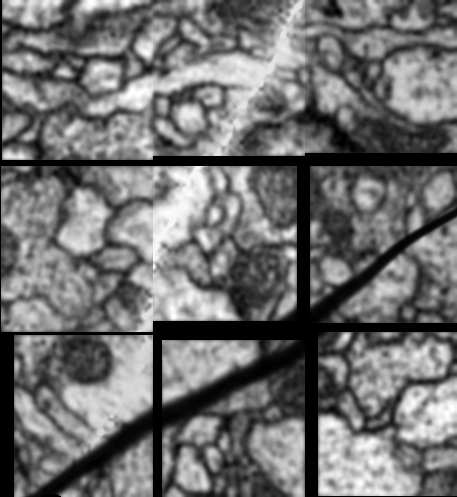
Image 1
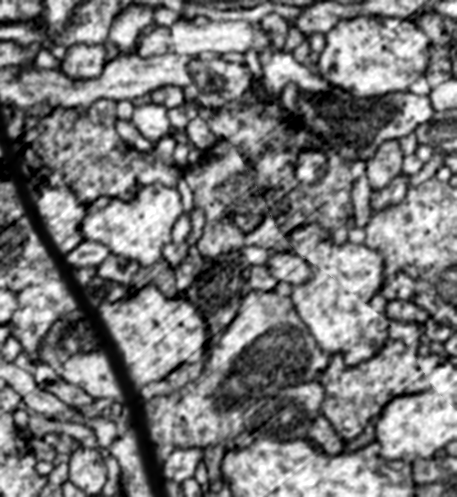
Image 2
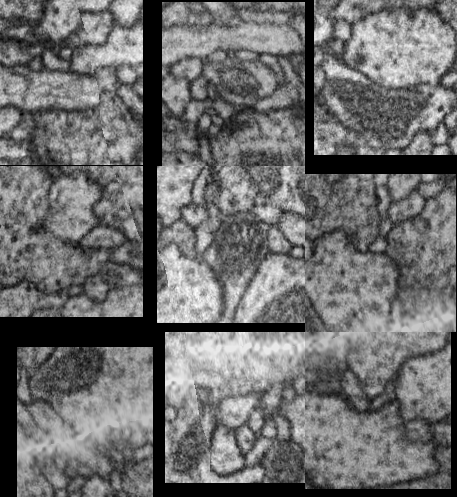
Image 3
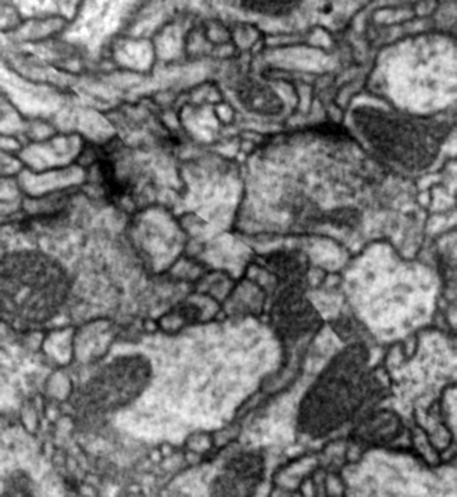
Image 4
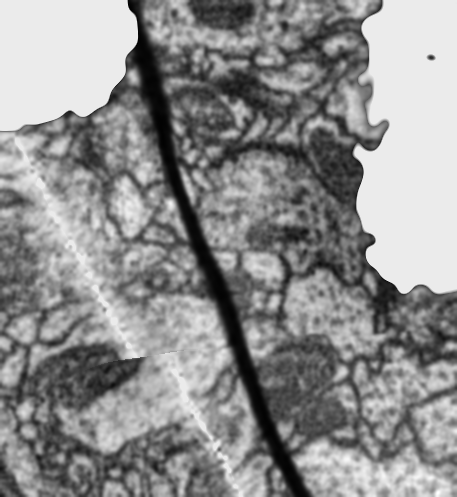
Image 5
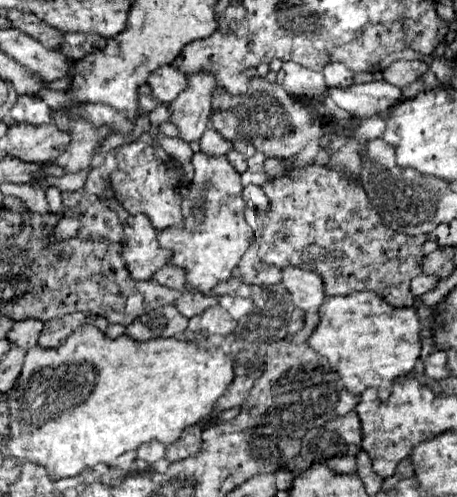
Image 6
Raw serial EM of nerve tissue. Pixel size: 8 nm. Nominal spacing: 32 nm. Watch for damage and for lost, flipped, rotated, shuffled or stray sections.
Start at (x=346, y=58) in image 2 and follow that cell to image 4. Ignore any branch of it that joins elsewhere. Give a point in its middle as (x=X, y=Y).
(x=422, y=75)

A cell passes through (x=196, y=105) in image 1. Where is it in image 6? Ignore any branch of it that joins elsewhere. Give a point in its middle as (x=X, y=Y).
(x=209, y=246)

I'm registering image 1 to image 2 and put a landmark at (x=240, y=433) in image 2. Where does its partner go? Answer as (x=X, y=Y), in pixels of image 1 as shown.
(x=270, y=406)

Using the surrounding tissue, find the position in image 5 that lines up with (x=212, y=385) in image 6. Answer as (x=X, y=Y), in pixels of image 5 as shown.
(x=218, y=335)

